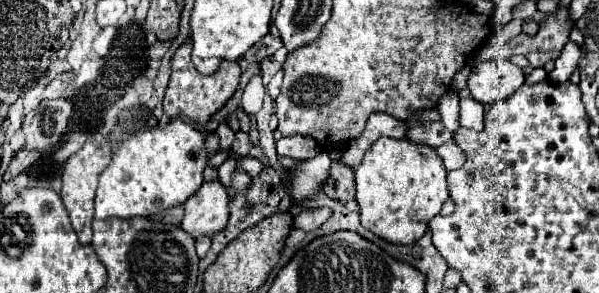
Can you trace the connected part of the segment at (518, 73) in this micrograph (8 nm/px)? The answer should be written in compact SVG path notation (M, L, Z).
M489 59L477 63L471 69L467 79L467 87L471 97L479 103L495 105L507 97L511 97L523 85L523 69L515 67L507 59Z

